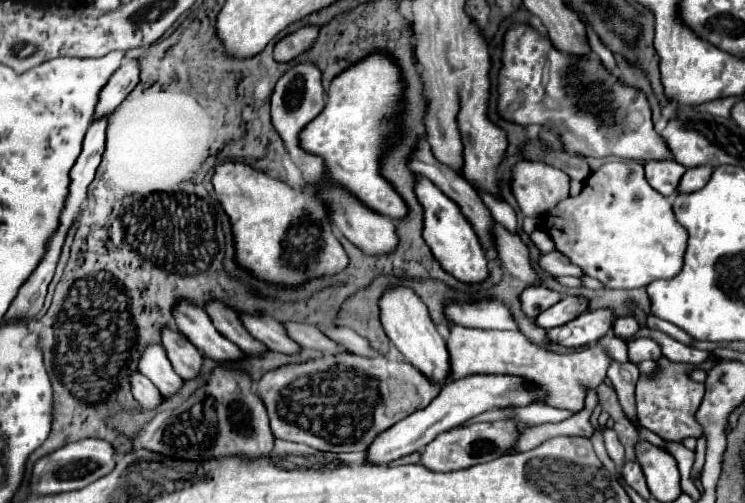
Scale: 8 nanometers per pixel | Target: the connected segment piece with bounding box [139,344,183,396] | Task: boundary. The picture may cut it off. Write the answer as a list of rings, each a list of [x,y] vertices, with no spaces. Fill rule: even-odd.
[[[147,344],[141,358],[139,358],[139,372],[143,372],[163,396],[175,394],[183,380],[175,374],[169,358],[165,356],[163,346],[159,344]]]

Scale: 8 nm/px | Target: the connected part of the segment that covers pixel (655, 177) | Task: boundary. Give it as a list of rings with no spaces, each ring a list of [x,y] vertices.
[[[651,160],[645,164],[647,182],[663,196],[671,196],[677,192],[679,180],[685,174],[685,166],[671,160]]]

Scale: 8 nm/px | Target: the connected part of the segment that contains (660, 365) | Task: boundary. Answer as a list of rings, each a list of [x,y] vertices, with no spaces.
[[[661,356],[657,360],[657,368],[651,376],[639,376],[637,382],[637,412],[639,422],[659,434],[667,442],[683,442],[685,438],[699,438],[703,434],[703,428],[695,420],[695,412],[703,400],[705,384],[693,382],[689,376],[693,370],[711,370],[715,366],[715,360],[705,360],[701,364],[685,364],[685,362],[671,362],[669,358]]]

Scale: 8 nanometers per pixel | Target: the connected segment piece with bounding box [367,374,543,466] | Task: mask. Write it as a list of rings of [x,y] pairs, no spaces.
[[[465,376],[461,380],[449,382],[441,388],[439,396],[423,410],[413,412],[411,416],[403,418],[401,422],[397,422],[393,428],[381,432],[381,436],[377,436],[371,446],[367,448],[367,462],[369,464],[391,464],[393,460],[399,460],[407,454],[419,452],[423,450],[431,440],[435,440],[439,434],[463,424],[465,420],[491,410],[491,408],[507,408],[507,406],[527,406],[531,402],[537,402],[543,396],[543,392],[539,392],[539,388],[533,388],[531,384],[527,384],[525,380],[519,380],[515,376]]]

